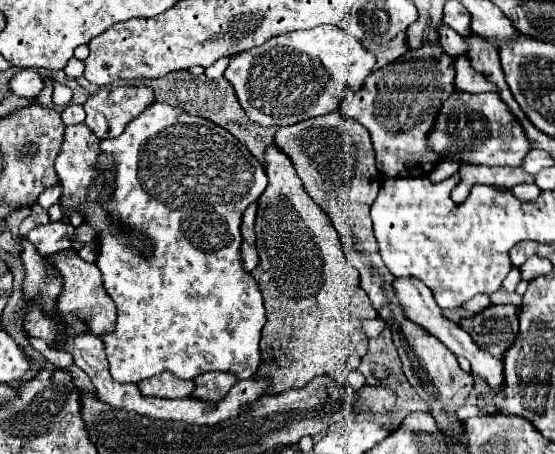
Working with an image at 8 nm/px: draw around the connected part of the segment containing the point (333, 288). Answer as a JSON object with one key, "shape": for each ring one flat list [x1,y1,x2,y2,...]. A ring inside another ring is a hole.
{"shape":[[270,143,264,159,270,183,258,199,254,231,260,263,254,271,250,271,250,275,256,279,262,291,268,323,262,329,262,365,256,375,270,377,272,385,268,387,268,395,276,395,288,389,302,389,318,375,332,375,336,383,344,383,346,371,358,367,368,347,368,339,360,333,358,319,374,317,376,311,368,299,368,293,360,287,360,273,346,259,342,241,332,221,328,219,328,213,324,213,320,205,306,193,288,155,284,155,276,143]]}

